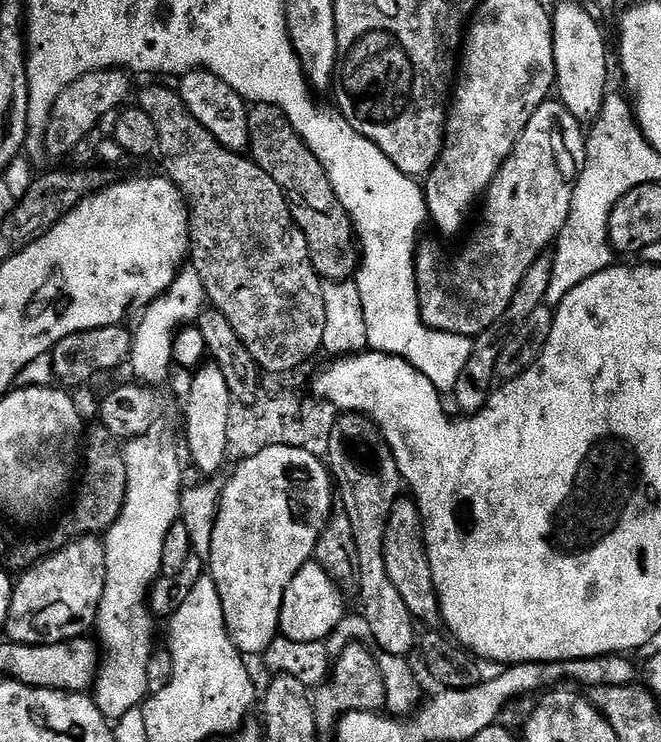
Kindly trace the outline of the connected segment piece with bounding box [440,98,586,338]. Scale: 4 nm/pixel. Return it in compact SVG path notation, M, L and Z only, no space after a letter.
M549 98L542 106L538 106L538 110L534 110L532 120L526 122L526 130L522 130L522 134L516 139L514 150L504 159L504 164L485 192L482 222L471 234L465 256L454 250L446 250L444 260L440 260L440 276L444 276L444 272L448 272L448 276L456 276L456 296L464 296L464 304L448 312L448 315L456 316L456 320L464 316L464 324L456 324L456 328L445 328L444 333L475 338L493 327L500 321L498 319L505 317L522 278L529 272L529 267L549 249L569 217L573 181L579 173L579 162L584 159L585 140L582 124L558 99Z

